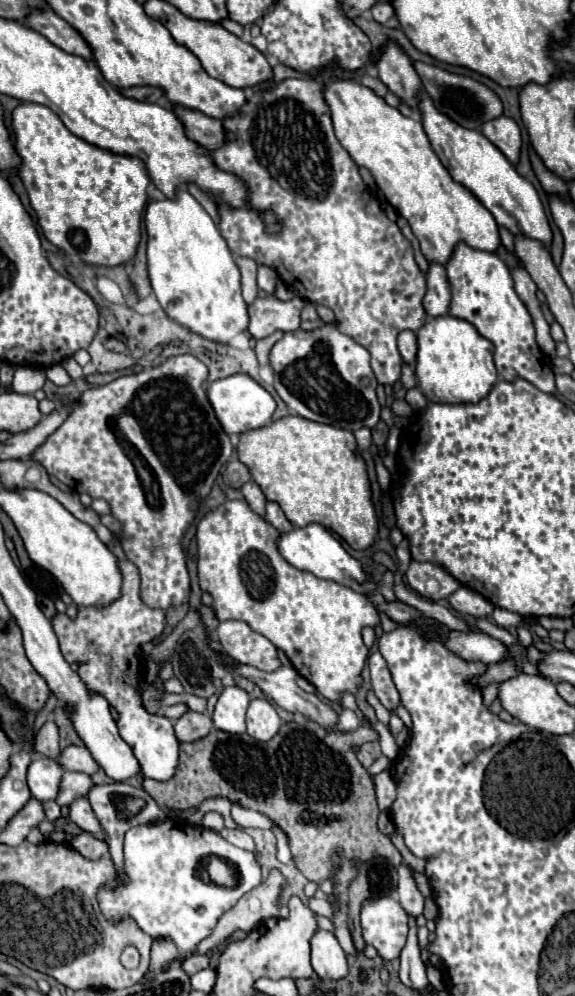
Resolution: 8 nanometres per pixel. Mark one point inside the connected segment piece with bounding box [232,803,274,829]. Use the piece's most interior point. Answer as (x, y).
(244, 817)

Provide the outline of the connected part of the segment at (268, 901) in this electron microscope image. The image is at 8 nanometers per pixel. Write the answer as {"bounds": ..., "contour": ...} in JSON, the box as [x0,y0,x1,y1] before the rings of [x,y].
{"bounds":[196,869,288,953],"contour":[[[274,869],[264,883],[260,883],[250,893],[246,893],[228,913],[224,913],[224,917],[220,917],[216,929],[212,931],[212,937],[206,937],[198,945],[196,953],[206,953],[212,947],[218,947],[226,937],[230,937],[238,929],[252,931],[262,921],[280,917],[278,901],[286,883],[288,883],[286,875]]]}

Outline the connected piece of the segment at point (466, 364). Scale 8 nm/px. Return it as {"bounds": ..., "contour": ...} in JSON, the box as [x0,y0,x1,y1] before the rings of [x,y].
{"bounds":[416,315,498,403],"contour":[[[442,315],[434,317],[418,329],[416,379],[420,391],[432,403],[478,403],[484,399],[498,379],[494,367],[494,345],[484,339],[474,325],[464,319]]]}

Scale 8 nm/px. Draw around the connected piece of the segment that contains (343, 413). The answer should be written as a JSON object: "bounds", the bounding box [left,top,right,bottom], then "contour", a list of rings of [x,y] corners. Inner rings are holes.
{"bounds":[270,325,380,431],"contour":[[[324,325],[316,331],[298,329],[294,333],[284,333],[284,337],[270,351],[270,365],[274,369],[276,393],[300,417],[350,431],[356,431],[360,427],[372,429],[380,421],[380,403],[376,397],[378,381],[370,369],[370,353],[350,337],[342,335],[334,325]]]}

